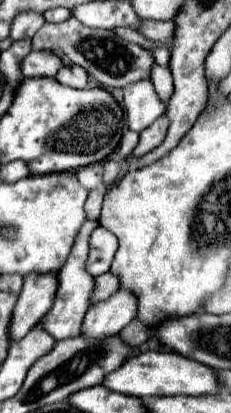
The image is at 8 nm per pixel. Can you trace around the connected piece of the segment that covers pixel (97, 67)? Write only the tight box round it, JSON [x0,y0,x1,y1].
[32,18,154,88]

